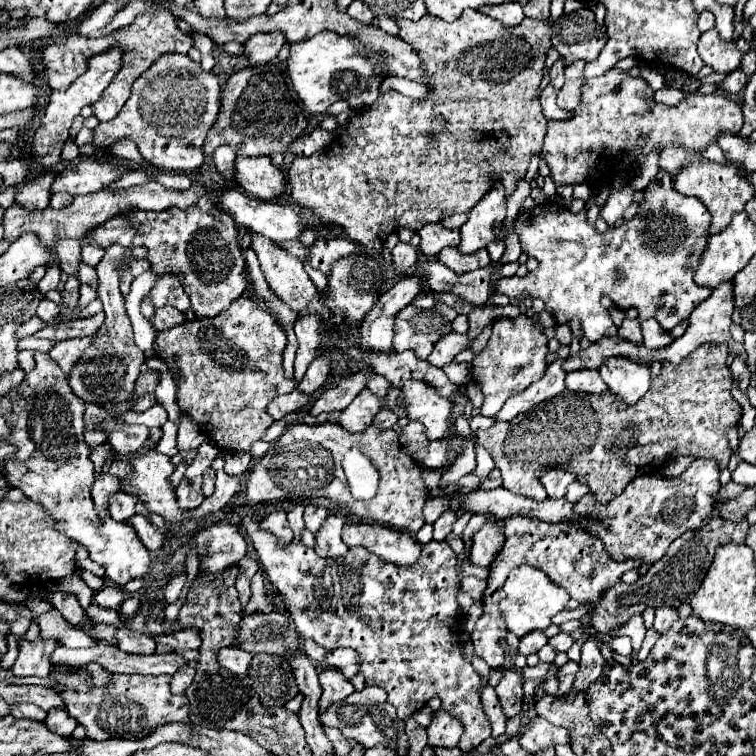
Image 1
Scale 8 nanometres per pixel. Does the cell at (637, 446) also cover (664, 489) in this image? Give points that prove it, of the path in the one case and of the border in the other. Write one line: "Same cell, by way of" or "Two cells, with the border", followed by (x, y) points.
Two cells, with the border (590, 493), (593, 493), (599, 502), (607, 503), (625, 490), (627, 484), (632, 482), (637, 476), (642, 476), (648, 472), (659, 472)

